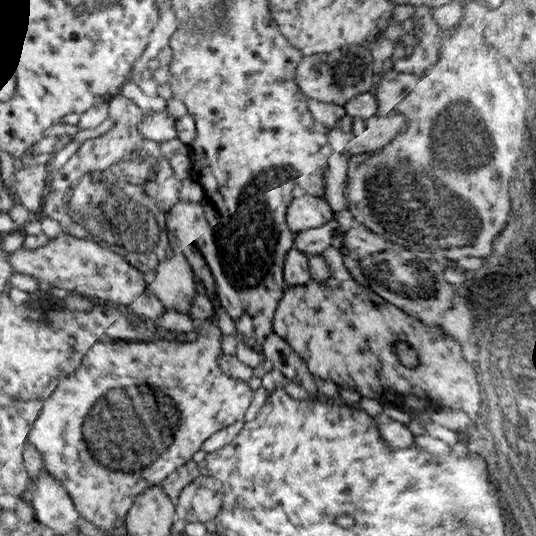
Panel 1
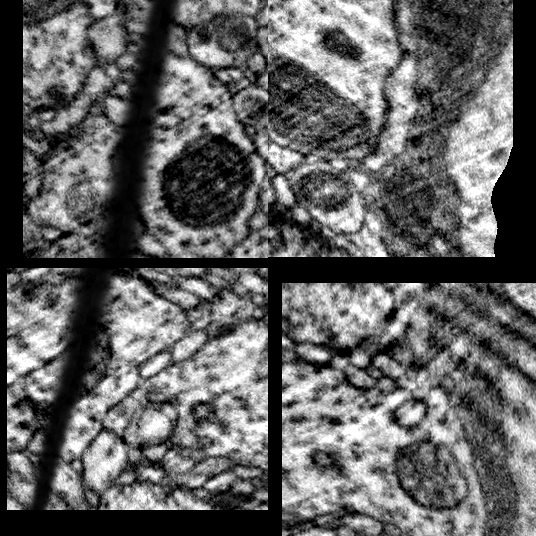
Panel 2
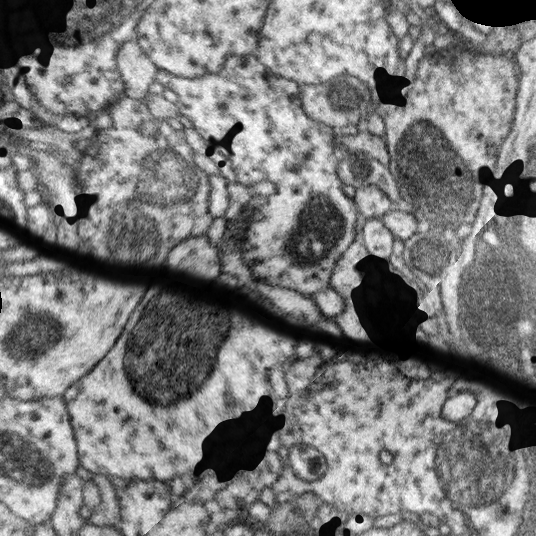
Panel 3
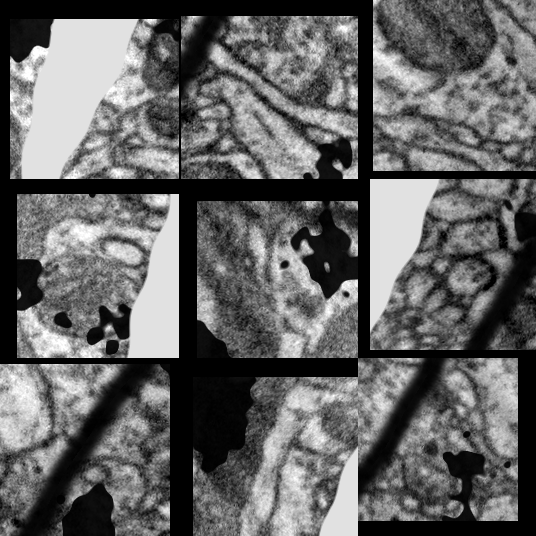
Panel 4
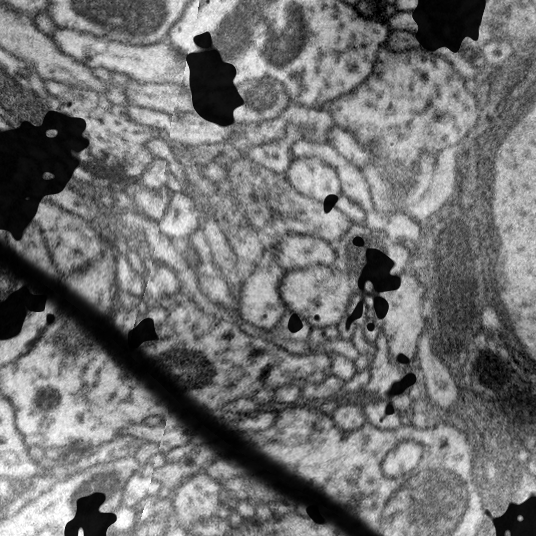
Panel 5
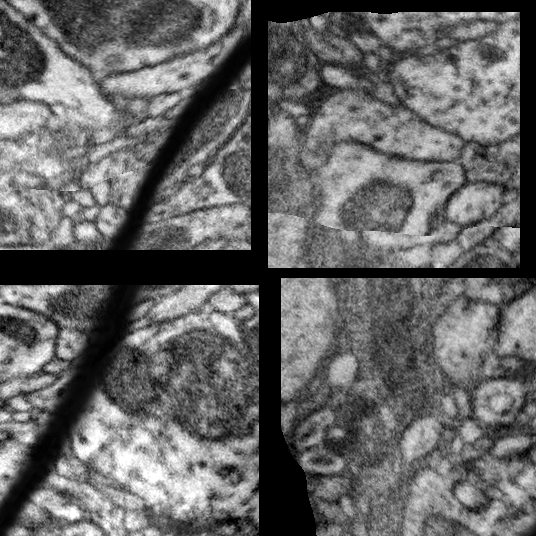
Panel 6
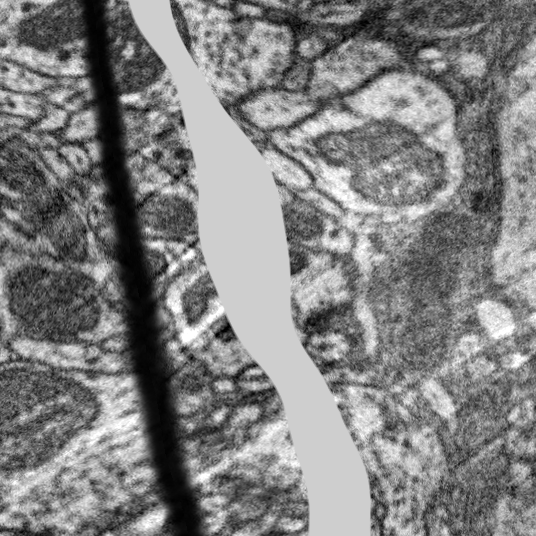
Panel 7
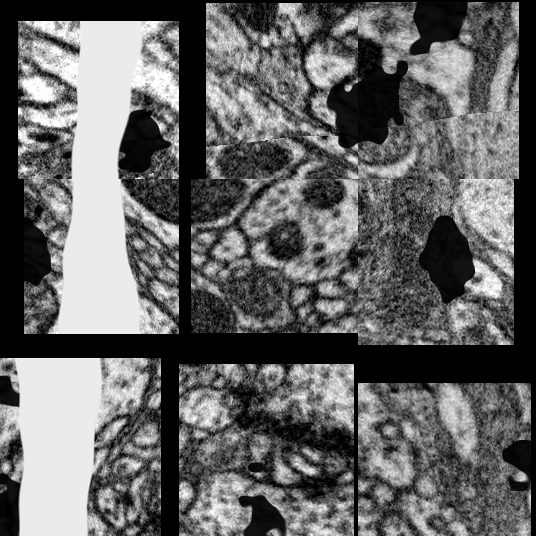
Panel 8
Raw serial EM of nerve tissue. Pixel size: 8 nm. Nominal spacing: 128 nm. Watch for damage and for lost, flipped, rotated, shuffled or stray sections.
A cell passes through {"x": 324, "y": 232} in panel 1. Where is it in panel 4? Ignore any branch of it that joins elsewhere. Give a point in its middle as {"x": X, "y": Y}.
{"x": 481, "y": 236}

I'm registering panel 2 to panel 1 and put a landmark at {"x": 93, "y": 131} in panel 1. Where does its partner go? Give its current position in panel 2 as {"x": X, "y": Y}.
{"x": 76, "y": 129}

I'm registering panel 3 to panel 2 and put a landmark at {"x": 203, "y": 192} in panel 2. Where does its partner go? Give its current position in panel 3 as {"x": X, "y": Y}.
{"x": 312, "y": 241}

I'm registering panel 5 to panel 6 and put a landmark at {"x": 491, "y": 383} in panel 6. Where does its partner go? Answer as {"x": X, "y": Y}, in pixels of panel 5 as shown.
{"x": 384, "y": 346}

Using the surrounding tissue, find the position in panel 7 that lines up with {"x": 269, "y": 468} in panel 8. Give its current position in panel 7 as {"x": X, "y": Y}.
{"x": 227, "y": 524}

